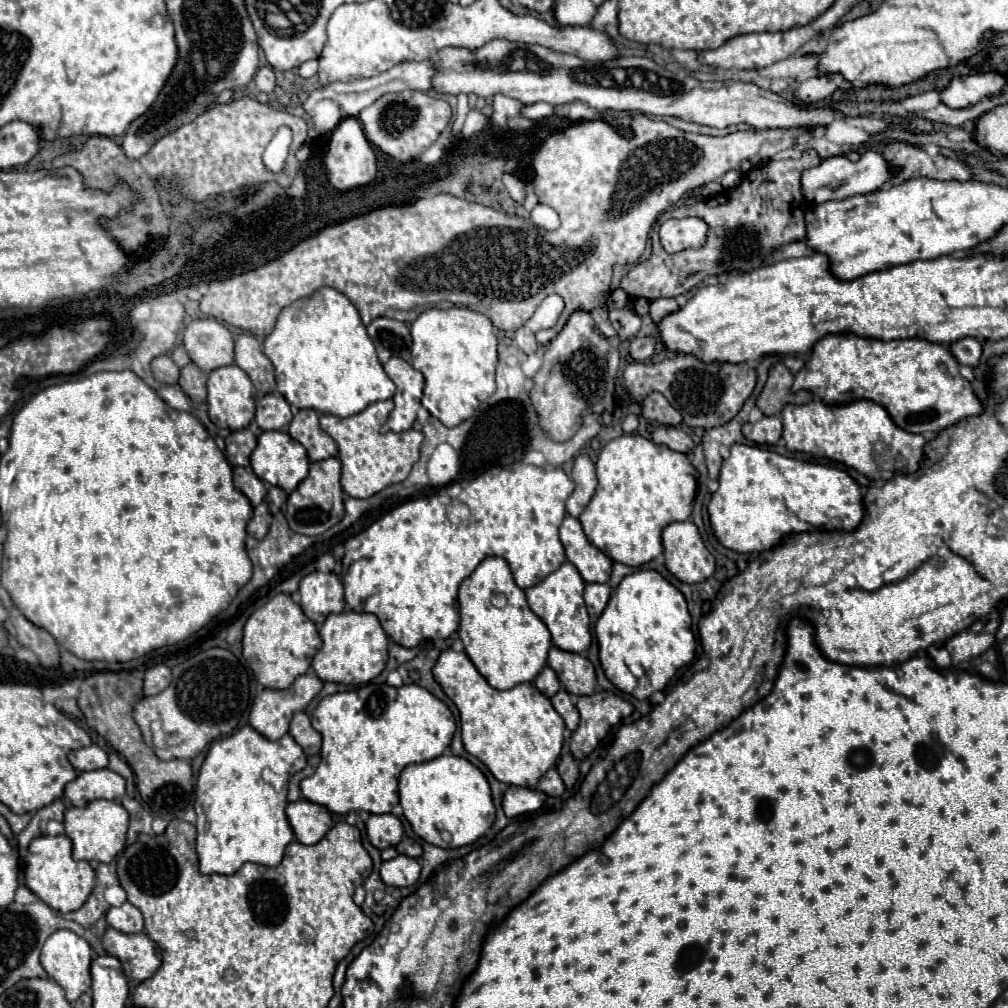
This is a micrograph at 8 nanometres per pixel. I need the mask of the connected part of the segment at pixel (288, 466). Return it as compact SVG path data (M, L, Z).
M263 431L251 453L251 467L261 481L291 493L307 477L309 457L289 433Z

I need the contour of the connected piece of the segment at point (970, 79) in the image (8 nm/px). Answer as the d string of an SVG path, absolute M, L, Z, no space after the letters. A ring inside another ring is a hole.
M975 73L967 77L953 77L951 83L939 91L941 103L945 103L951 109L963 109L969 107L983 97L995 95L1005 87L1005 77L997 73Z

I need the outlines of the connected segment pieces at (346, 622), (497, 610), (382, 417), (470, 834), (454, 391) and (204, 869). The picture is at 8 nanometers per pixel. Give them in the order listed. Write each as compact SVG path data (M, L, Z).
M355 611L329 615L319 633L323 639L323 647L313 657L311 667L321 681L359 687L375 679L385 669L389 641L375 615Z
M501 557L483 559L459 587L459 637L465 653L477 671L495 689L513 689L533 679L547 665L551 633L545 623L529 609L525 591L511 577L509 565Z
M377 401L369 405L365 411L353 415L353 417L335 417L335 415L319 415L321 429L331 435L339 447L339 459L341 459L341 485L343 491L357 499L373 497L375 493L383 491L385 487L403 481L413 463L419 459L419 447L421 447L421 431L409 429L403 433L381 433L381 425L387 421L387 415L393 409L393 401Z
M439 755L431 761L409 765L399 777L403 817L423 841L453 849L477 841L495 821L495 807L485 775L467 759Z
M467 307L427 309L413 321L411 365L425 377L421 405L445 427L463 423L493 395L497 367L497 337L493 331L495 327L489 317Z
M249 725L235 731L233 735L217 739L211 745L195 785L197 857L199 857L199 871L203 875L213 875L213 873L233 875L245 863L257 863L263 867L277 867L281 863L285 847L293 841L293 829L285 815L285 807L288 804L288 781L293 773L305 767L305 763L307 757L291 735L283 735L277 741L269 741Z

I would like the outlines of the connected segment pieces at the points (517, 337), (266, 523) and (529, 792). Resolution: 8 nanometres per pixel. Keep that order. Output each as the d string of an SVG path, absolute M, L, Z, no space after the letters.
M519 327L519 329L515 331L515 335L513 335L513 341L515 341L515 345L517 345L523 353L527 353L527 355L537 351L535 333L533 333L531 329L527 329L527 327Z
M263 502L254 508L253 516L249 525L247 525L247 533L255 539L263 539L265 533L268 533L272 515L269 512L268 505Z
M509 787L503 795L503 811L507 817L519 817L523 813L537 811L543 801L547 799L545 793L535 789L523 789L523 787Z

